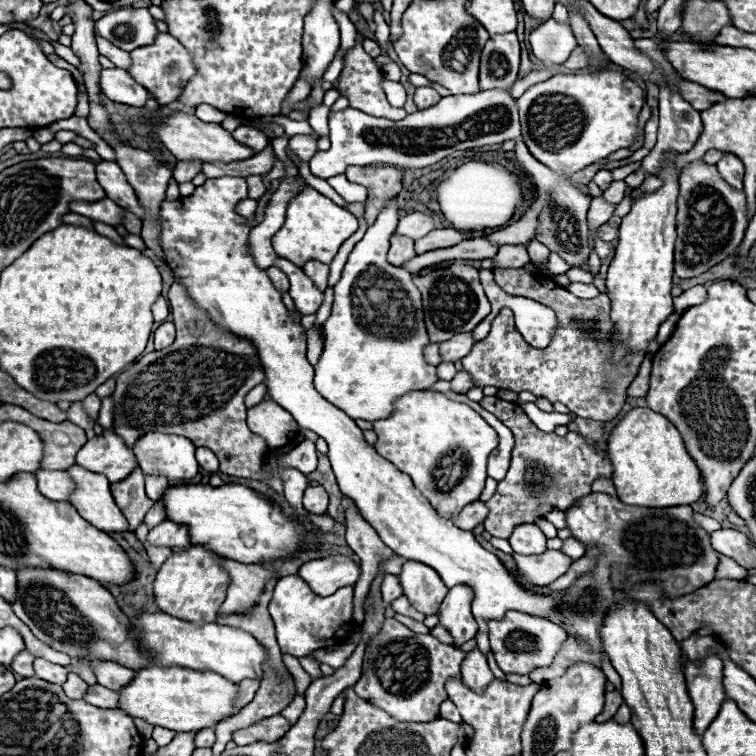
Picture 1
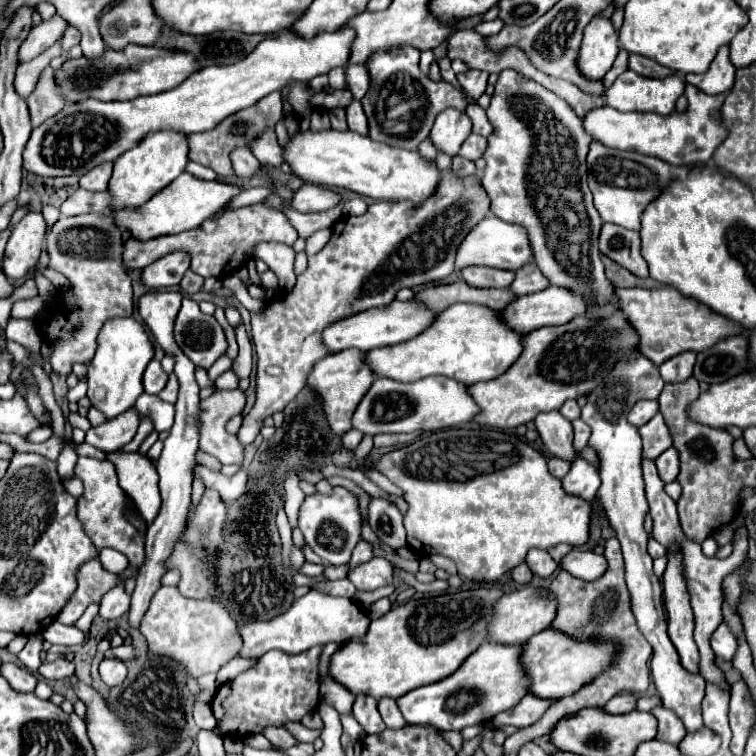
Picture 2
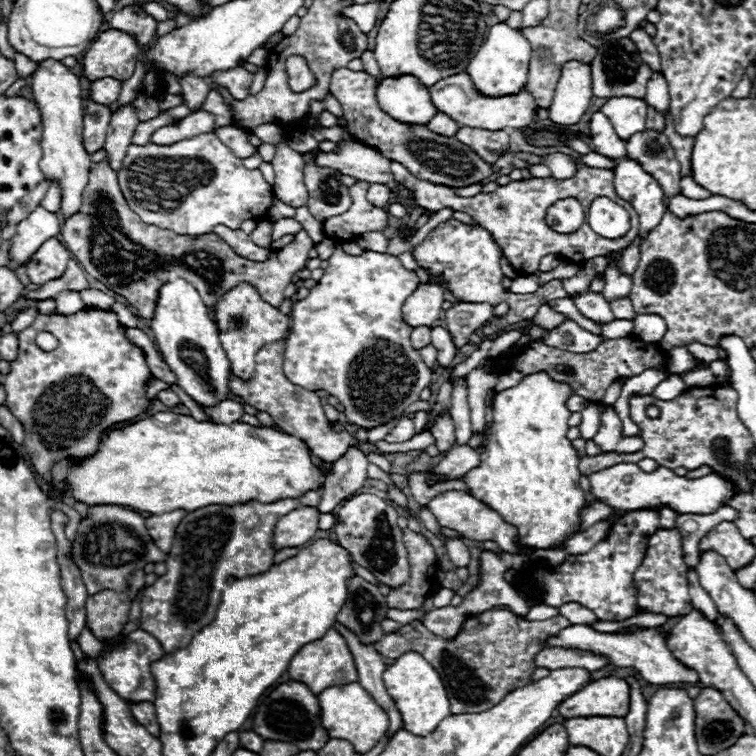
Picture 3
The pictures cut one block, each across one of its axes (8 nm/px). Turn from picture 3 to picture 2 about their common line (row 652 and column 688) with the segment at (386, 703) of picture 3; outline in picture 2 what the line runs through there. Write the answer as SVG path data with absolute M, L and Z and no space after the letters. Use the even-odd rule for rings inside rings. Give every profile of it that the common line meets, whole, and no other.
M682 352L682 354L666 360L660 366L660 374L662 374L664 382L668 382L668 384L686 382L692 376L694 362L696 362L696 354L694 352Z

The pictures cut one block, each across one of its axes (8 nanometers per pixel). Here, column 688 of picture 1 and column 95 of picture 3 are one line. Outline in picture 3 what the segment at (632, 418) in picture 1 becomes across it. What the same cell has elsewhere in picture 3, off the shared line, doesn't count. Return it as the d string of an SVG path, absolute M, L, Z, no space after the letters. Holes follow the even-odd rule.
M158 412L152 418L104 434L98 454L86 458L80 466L68 466L66 462L54 466L54 480L56 482L66 480L76 500L90 506L92 504L132 506L150 514L170 512L176 508L192 512L210 504L236 506L246 504L250 500L276 502L282 498L300 498L308 490L322 490L326 474L328 470L322 470L312 464L310 448L306 446L306 442L302 442L302 438L294 434L266 426L256 428L244 422L232 424L199 422L190 416L180 416L174 412Z

